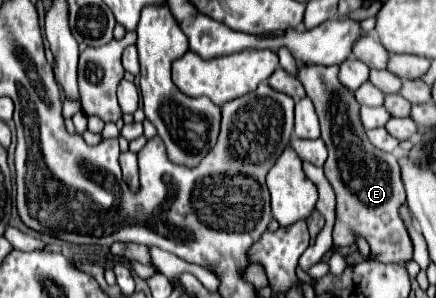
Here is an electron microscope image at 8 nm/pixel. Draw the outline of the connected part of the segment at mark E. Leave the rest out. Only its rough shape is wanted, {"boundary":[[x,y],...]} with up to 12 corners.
{"boundary":[[299,66],[329,150],[333,242],[405,264],[393,154],[371,148],[339,66]]}

